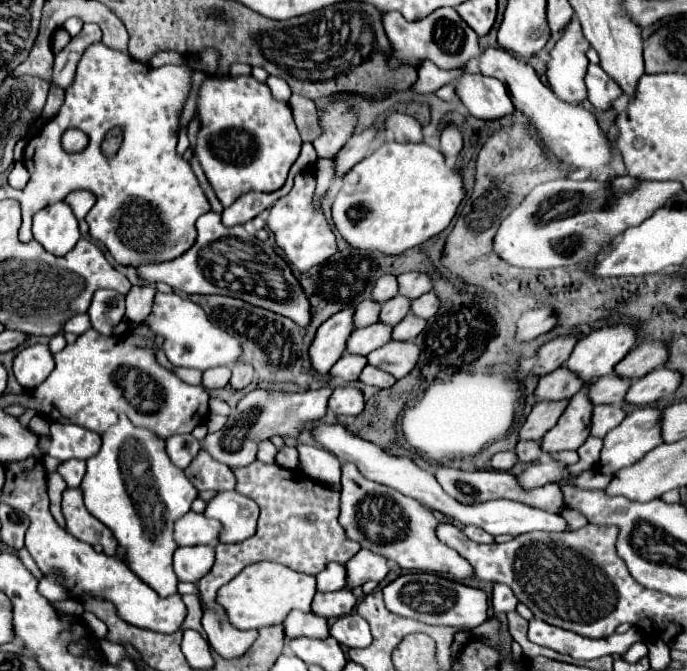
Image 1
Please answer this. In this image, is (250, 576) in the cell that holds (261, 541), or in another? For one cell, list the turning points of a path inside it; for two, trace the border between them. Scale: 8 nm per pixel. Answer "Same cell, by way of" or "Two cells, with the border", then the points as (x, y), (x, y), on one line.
Two cells, with the border (216, 596), (217, 591), (223, 585), (229, 583), (233, 577), (236, 577), (247, 565), (265, 560), (280, 563), (294, 570)

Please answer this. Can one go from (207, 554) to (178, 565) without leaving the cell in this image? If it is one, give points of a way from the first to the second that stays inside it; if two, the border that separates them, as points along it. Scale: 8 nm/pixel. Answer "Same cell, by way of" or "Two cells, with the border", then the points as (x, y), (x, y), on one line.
Same cell, by way of (179, 560)

